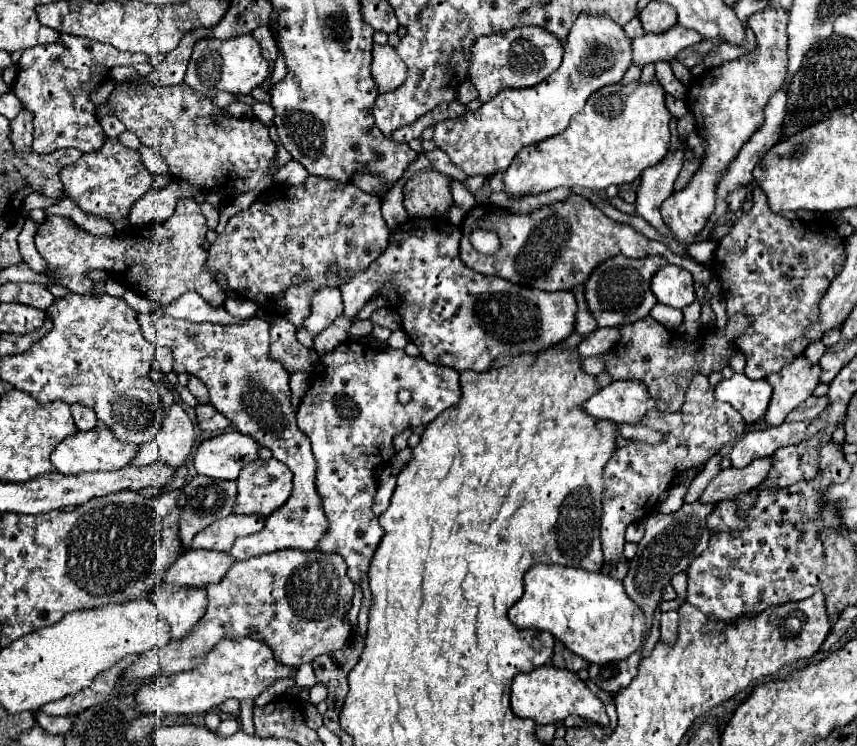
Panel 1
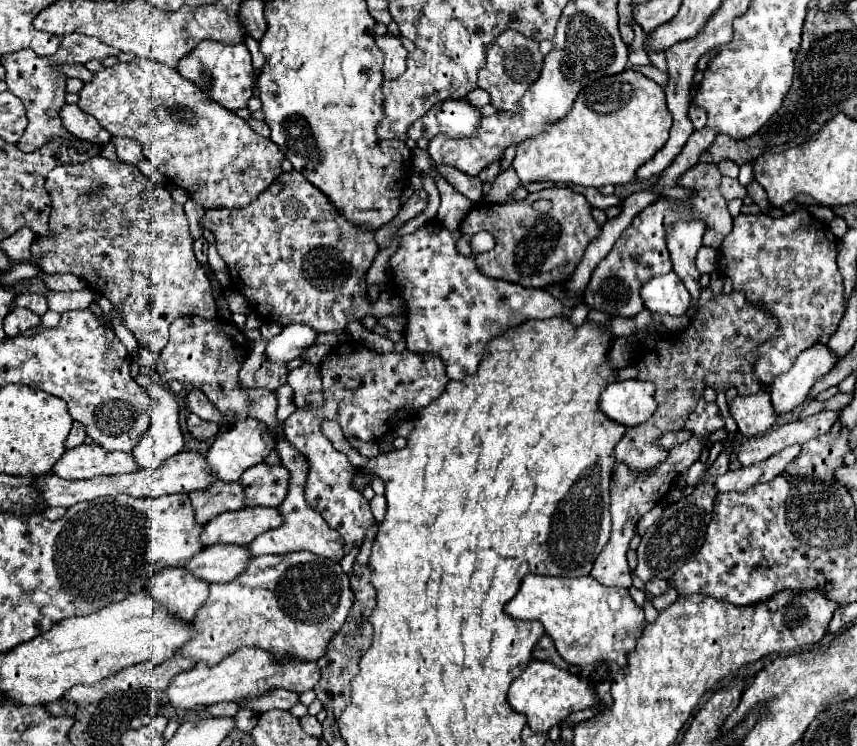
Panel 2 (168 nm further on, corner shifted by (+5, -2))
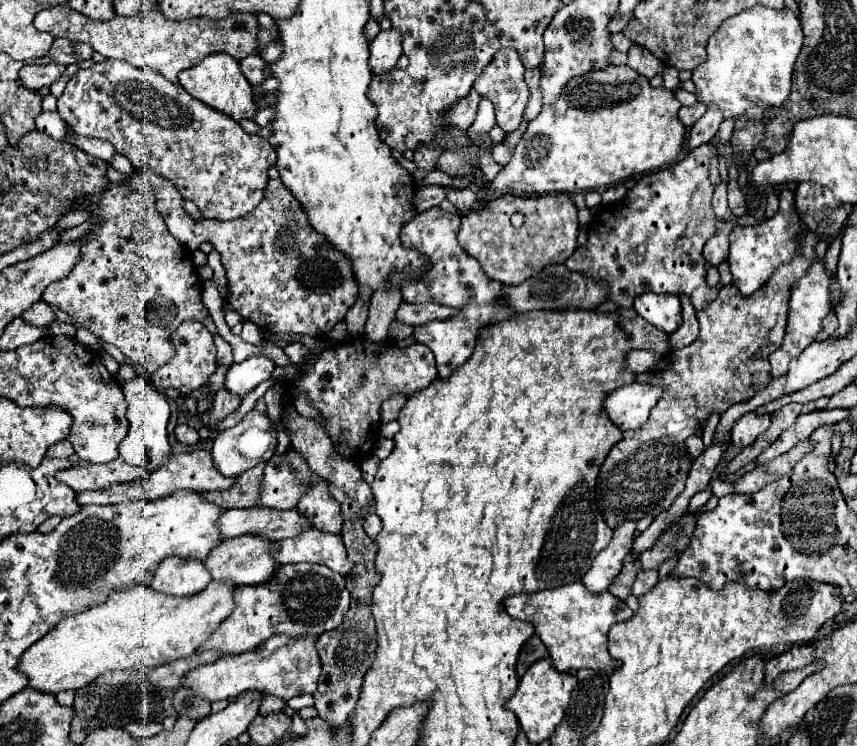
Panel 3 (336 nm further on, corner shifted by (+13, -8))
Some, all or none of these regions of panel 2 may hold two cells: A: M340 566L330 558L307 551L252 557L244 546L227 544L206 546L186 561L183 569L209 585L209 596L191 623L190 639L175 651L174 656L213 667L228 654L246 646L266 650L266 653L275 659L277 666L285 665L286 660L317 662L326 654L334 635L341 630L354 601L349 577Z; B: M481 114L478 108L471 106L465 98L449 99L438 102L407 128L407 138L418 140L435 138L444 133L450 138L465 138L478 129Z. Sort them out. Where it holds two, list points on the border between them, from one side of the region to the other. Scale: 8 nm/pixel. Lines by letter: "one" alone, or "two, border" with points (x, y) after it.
A: two, border (252, 557), (241, 572), (229, 581), (212, 582), (209, 585)
B: one

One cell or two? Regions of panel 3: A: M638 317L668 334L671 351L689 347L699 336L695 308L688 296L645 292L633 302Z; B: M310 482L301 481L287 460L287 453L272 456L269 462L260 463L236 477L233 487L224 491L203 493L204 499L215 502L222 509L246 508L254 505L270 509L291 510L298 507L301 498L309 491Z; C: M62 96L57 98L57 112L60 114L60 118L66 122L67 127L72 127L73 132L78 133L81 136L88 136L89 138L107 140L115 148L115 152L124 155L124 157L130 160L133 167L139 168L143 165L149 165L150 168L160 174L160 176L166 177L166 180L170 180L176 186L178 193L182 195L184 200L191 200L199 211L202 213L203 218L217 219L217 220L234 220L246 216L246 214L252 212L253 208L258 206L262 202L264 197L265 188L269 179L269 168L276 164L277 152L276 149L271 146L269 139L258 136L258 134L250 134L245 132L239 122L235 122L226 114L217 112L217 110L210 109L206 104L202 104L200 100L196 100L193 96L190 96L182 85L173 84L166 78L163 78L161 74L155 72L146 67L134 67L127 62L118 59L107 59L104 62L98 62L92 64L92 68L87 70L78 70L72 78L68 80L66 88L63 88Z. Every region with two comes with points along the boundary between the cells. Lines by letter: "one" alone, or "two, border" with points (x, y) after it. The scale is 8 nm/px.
A: two, border (679, 296), (682, 322), (669, 335)
B: two, border (265, 462), (260, 483), (260, 493), (256, 500), (257, 504)
C: one

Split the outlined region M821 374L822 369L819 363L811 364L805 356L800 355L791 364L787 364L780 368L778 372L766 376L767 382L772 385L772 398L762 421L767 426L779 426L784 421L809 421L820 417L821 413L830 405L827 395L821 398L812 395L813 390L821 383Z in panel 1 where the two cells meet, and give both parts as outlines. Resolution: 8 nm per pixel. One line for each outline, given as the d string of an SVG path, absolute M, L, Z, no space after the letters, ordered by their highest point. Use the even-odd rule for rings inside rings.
M800 355L791 364L766 376L767 382L772 385L772 398L762 421L767 426L783 424L795 407L812 396L813 390L821 383L821 374L819 363L811 364L805 356Z
M812 395L799 405L799 407L795 407L793 411L788 414L786 421L795 422L815 419L816 417L820 417L821 413L823 413L829 405L830 400L827 395L822 396L821 398Z

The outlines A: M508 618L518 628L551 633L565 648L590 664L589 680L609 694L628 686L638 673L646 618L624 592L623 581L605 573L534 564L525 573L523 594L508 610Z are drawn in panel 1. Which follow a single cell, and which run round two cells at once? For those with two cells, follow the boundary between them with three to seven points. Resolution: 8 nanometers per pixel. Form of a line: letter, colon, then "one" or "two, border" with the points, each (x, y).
A: two, border (640, 648), (624, 659), (590, 664)

